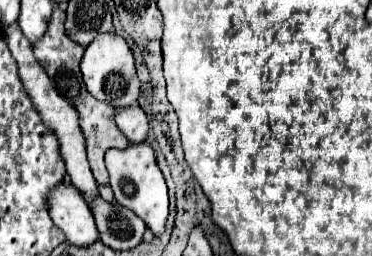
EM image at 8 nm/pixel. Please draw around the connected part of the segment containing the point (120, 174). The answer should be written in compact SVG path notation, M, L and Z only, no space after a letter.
M147 142L129 144L125 150L111 148L105 154L105 164L109 170L115 200L121 206L133 210L153 230L153 234L161 234L165 230L165 220L169 214L169 198L167 198L167 184L163 172L157 166L153 148Z

